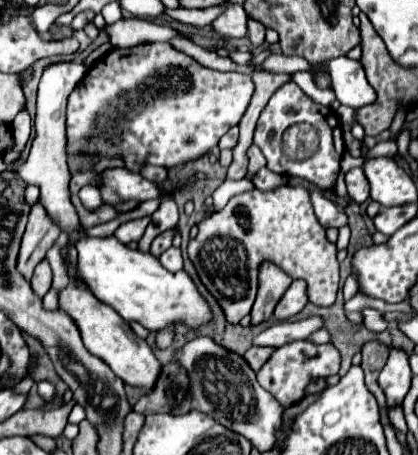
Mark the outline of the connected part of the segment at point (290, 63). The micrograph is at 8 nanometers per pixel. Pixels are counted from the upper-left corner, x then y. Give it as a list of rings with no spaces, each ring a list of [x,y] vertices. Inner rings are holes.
[[[282,54],[266,58],[266,62],[258,66],[258,70],[278,70],[278,72],[288,72],[288,74],[294,74],[294,72],[314,74],[314,66],[310,62],[306,62],[304,58],[300,58],[300,56],[282,56]]]

